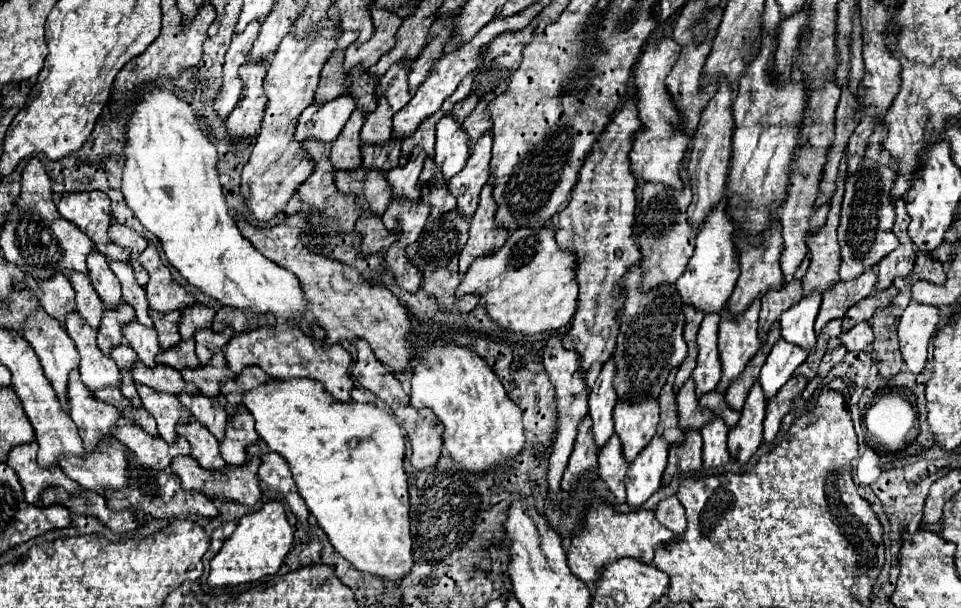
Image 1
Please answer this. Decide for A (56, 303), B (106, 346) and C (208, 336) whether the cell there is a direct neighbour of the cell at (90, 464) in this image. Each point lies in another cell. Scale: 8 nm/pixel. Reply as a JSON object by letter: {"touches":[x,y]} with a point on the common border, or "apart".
{"A":"apart","B":"apart","C":"apart"}

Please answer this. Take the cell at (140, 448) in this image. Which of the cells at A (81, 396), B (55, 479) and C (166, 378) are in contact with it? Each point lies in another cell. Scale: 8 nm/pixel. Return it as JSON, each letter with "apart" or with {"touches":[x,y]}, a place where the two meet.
{"A":{"touches":[114,426]},"B":"apart","C":"apart"}

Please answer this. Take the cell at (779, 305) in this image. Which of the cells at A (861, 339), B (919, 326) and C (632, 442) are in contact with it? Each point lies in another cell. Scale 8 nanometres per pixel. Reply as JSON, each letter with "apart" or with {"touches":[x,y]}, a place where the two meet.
{"A":"apart","B":"apart","C":"apart"}

